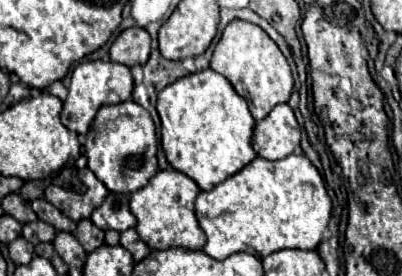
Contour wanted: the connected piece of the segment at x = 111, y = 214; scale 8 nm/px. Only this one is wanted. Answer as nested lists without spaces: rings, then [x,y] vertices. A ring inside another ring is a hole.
[[[109,192],[105,202],[93,210],[91,220],[101,230],[117,230],[123,232],[137,224],[135,216],[129,210],[129,198],[125,194]]]

